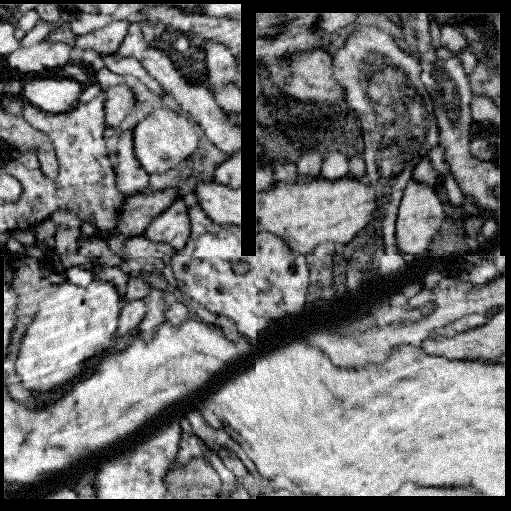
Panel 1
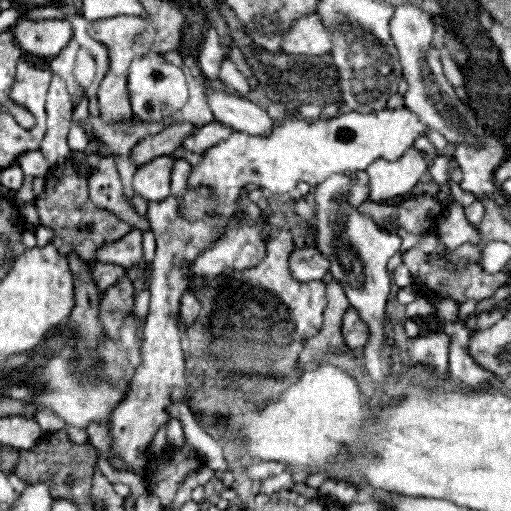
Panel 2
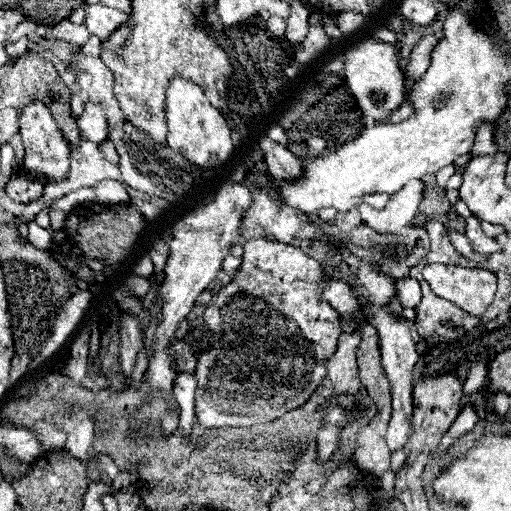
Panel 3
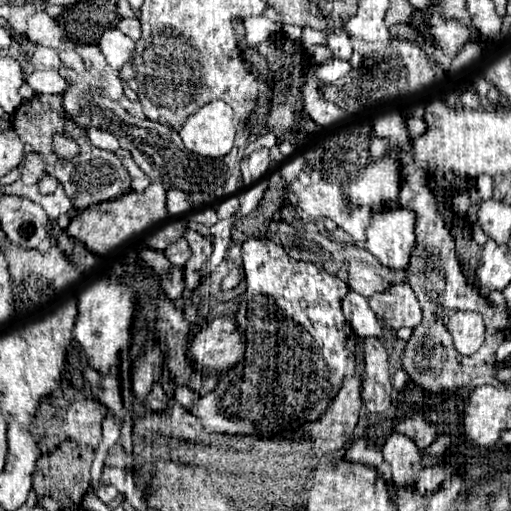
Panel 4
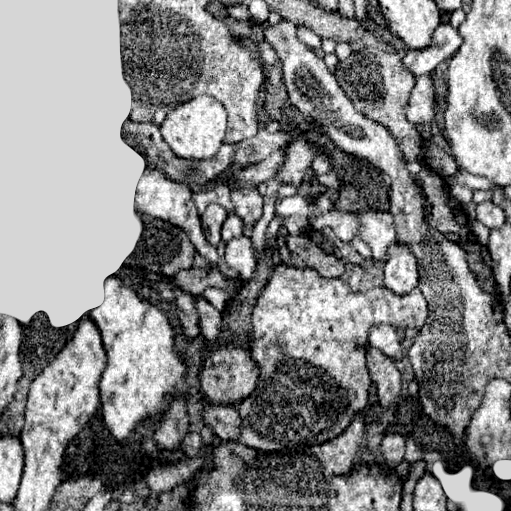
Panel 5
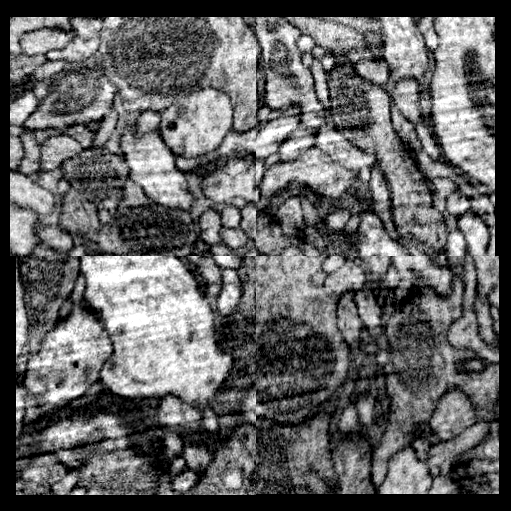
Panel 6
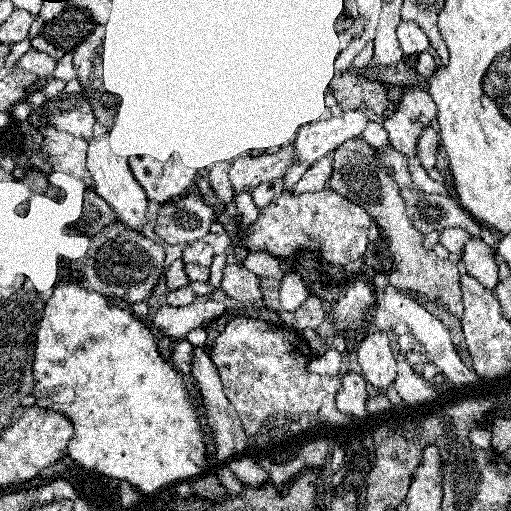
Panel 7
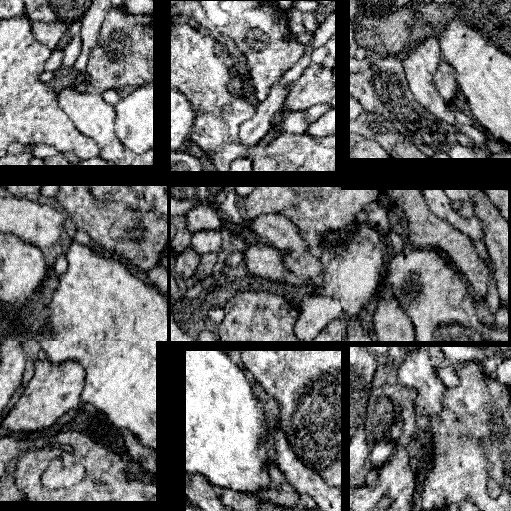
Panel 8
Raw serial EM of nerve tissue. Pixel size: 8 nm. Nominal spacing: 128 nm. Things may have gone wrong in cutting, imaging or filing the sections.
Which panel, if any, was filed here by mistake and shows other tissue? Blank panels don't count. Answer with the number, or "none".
none

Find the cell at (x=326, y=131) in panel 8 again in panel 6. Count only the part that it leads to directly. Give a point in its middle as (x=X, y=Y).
(x=303, y=139)

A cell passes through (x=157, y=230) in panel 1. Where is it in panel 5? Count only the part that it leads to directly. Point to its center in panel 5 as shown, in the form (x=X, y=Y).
(x=154, y=194)

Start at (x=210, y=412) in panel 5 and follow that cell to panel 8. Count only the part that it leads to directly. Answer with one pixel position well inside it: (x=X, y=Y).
(x=282, y=493)

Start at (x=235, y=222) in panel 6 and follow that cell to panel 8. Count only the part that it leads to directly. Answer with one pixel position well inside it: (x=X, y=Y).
(x=203, y=217)

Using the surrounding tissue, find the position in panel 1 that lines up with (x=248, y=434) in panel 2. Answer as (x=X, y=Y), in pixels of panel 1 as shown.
(x=263, y=436)

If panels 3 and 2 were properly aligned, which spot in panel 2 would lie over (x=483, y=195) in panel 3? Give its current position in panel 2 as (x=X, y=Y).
(x=471, y=175)

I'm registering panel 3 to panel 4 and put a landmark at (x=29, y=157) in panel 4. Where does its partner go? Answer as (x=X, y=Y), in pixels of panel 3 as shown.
(x=3, y=153)

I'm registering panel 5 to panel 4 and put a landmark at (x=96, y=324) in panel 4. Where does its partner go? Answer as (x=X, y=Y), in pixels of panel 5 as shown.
(x=122, y=362)

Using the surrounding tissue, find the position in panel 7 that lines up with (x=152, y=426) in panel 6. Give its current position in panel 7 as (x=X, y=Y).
(x=115, y=503)

